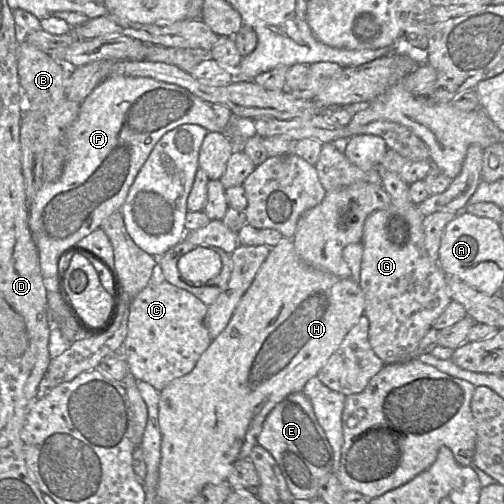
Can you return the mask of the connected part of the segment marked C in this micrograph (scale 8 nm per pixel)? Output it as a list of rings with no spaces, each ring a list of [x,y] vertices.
[[[156,276],[130,302],[127,334],[121,352],[130,374],[137,381],[150,384],[158,392],[174,379],[188,374],[213,341],[206,326],[207,313],[208,306],[196,296]]]

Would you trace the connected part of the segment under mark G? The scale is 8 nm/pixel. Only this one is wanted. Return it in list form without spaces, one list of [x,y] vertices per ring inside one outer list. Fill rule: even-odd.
[[[382,171],[382,186],[390,195],[391,202],[387,208],[369,215],[364,223],[359,285],[365,298],[364,315],[369,321],[369,344],[384,364],[392,364],[416,358],[420,340],[452,300],[447,292],[446,274],[438,261],[431,259],[425,249],[425,216],[410,199],[409,184],[392,172]]]

